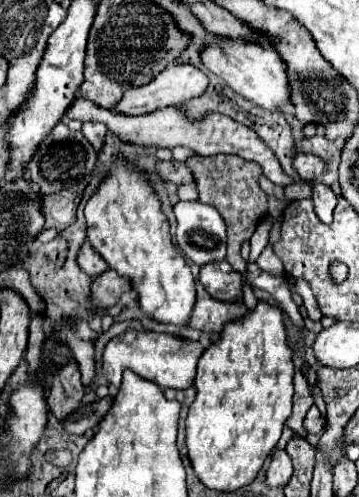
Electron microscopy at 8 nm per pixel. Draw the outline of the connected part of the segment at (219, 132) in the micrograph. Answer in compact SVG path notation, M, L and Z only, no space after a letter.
M78 97L76 103L72 103L72 107L66 111L68 119L96 119L100 123L104 123L110 131L118 133L122 137L122 141L126 143L134 143L134 145L144 145L144 147L176 147L176 145L184 145L194 149L198 155L218 155L218 153L230 153L230 155L238 155L246 161L256 161L264 175L276 183L276 185L290 185L292 179L288 179L288 175L284 175L284 171L280 171L280 163L276 163L276 159L272 157L272 151L268 151L268 147L264 147L264 143L260 143L260 139L256 139L256 135L252 135L252 131L248 131L248 127L240 127L240 123L232 123L232 119L220 119L220 115L212 115L212 119L204 119L204 123L188 123L188 119L184 119L184 115L180 115L178 107L166 107L160 111L152 111L146 115L138 115L138 117L130 117L130 115L120 115L116 111L110 109L102 109L96 103Z

